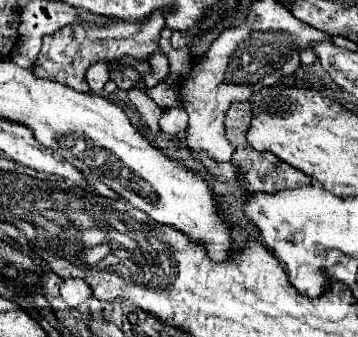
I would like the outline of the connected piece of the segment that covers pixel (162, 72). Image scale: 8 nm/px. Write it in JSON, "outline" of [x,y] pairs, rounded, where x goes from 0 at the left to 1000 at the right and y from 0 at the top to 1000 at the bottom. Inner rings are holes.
{"outline":[[[430,157],[425,175],[419,175],[419,193],[425,193],[425,217],[408,228],[408,252],[430,258],[469,228],[469,175],[441,169],[441,157]]]}

